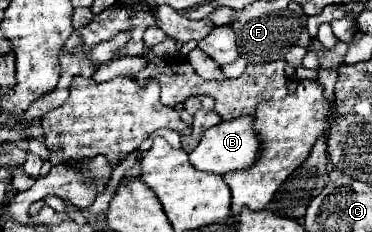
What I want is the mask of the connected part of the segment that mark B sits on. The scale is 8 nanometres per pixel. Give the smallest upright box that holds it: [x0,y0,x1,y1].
[188,116,258,174]

